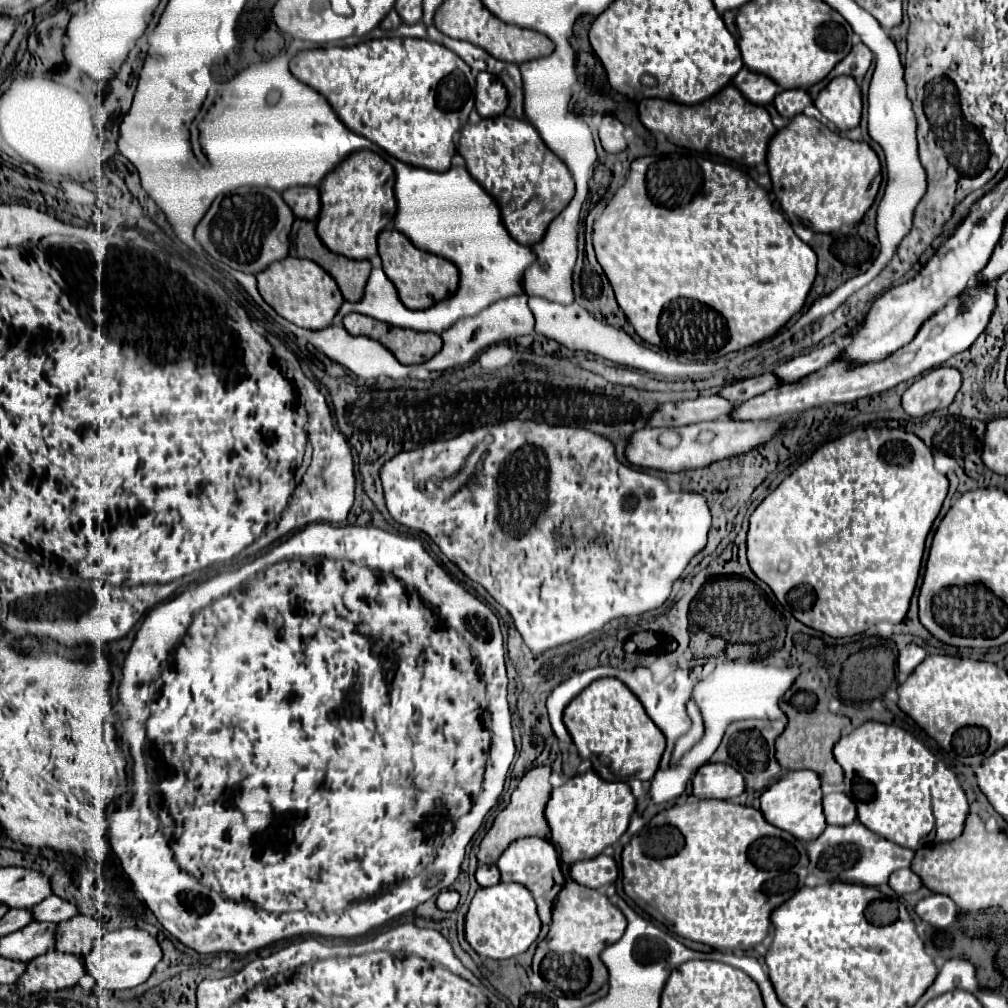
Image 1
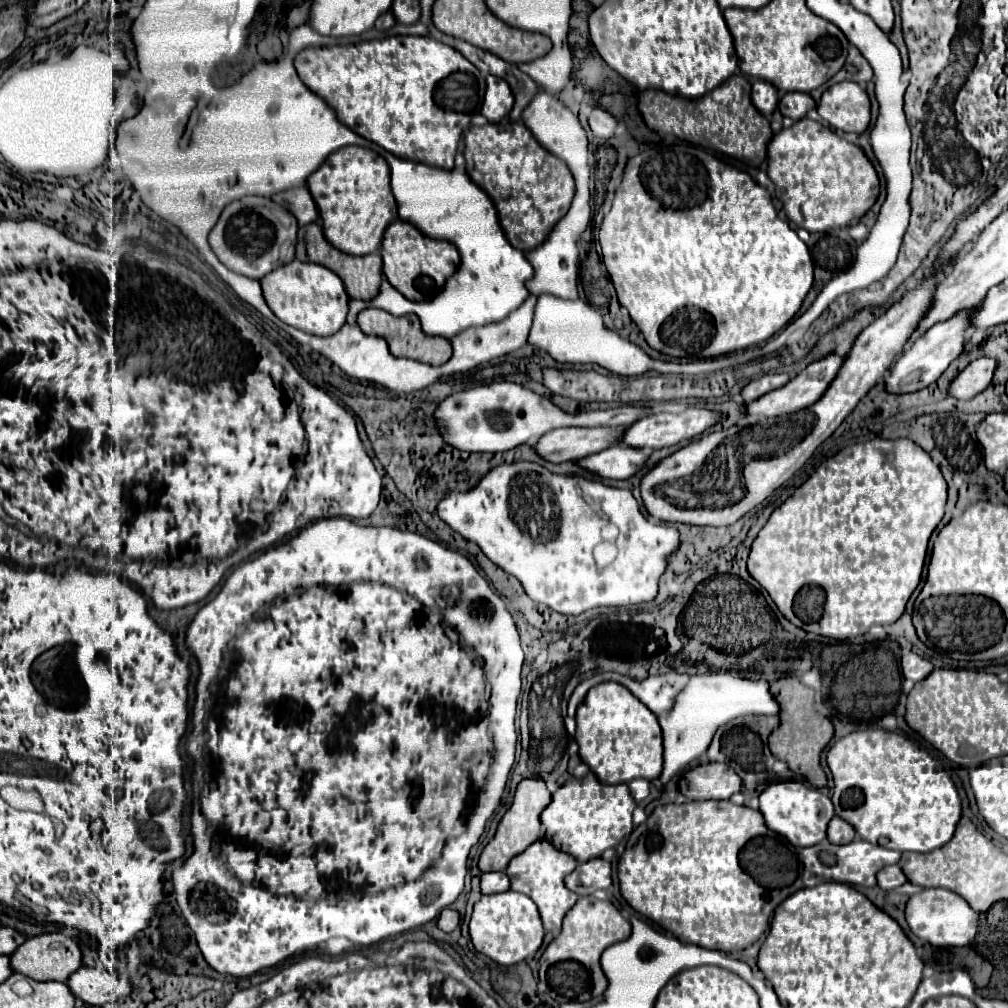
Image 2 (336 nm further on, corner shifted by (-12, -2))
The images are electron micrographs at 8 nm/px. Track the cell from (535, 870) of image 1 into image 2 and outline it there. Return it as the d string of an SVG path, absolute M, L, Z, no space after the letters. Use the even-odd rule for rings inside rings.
M538 840L534 842L530 848L526 848L522 854L514 856L512 862L508 864L508 878L510 878L510 888L516 892L522 892L526 896L530 896L534 900L534 904L540 910L544 928L550 930L552 934L558 934L558 930L562 928L562 918L566 916L566 912L576 904L578 896L574 892L570 892L564 886L564 876L568 876L572 870L576 868L576 860L572 856L568 856L566 852L556 850L550 842L546 840Z

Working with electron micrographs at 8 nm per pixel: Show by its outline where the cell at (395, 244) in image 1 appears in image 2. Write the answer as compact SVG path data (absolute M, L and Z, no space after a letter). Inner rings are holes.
M396 220L386 228L382 240L382 260L388 282L406 298L416 302L434 298L442 290L444 282L460 266L460 254L456 246L452 246L446 240L432 240L422 232L418 232L412 224L402 220Z

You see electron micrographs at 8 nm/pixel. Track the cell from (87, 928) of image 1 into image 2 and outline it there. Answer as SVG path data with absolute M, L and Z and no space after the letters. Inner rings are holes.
M60 932L26 940L12 952L10 958L12 968L22 968L20 974L34 980L66 982L66 978L82 964L78 944Z

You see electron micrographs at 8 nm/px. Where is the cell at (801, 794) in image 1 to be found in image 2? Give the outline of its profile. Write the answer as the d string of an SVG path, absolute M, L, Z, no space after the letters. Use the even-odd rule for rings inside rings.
M796 780L774 782L760 794L760 812L772 832L784 836L792 846L814 846L826 838L828 822L834 816L830 798L812 786Z

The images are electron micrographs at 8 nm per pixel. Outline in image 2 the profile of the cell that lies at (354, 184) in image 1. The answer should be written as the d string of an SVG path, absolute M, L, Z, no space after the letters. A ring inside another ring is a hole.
M344 146L332 152L328 160L308 176L306 184L318 206L324 236L342 252L354 256L374 252L382 242L384 230L398 216L396 200L390 192L390 168L386 160L362 146Z

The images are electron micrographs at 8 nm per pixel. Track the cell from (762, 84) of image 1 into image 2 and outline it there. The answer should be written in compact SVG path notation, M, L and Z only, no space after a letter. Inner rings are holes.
M756 80L752 84L752 104L760 110L760 114L764 118L770 120L772 112L778 106L778 90L772 84L764 82L764 80Z

